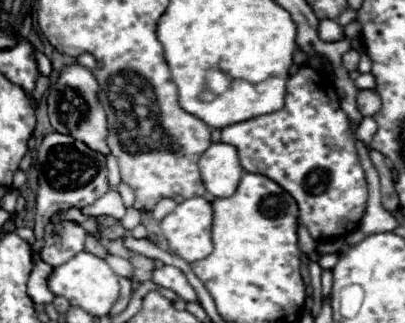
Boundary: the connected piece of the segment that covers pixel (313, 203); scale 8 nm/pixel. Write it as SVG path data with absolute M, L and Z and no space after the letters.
M300 67L298 73L288 79L286 101L280 111L224 127L222 141L238 149L244 171L270 177L296 199L300 207L300 221L316 241L322 241L326 237L346 237L360 227L360 219L366 211L368 191L364 169L356 151L354 129L348 115L338 103L332 83L324 81L312 67Z

